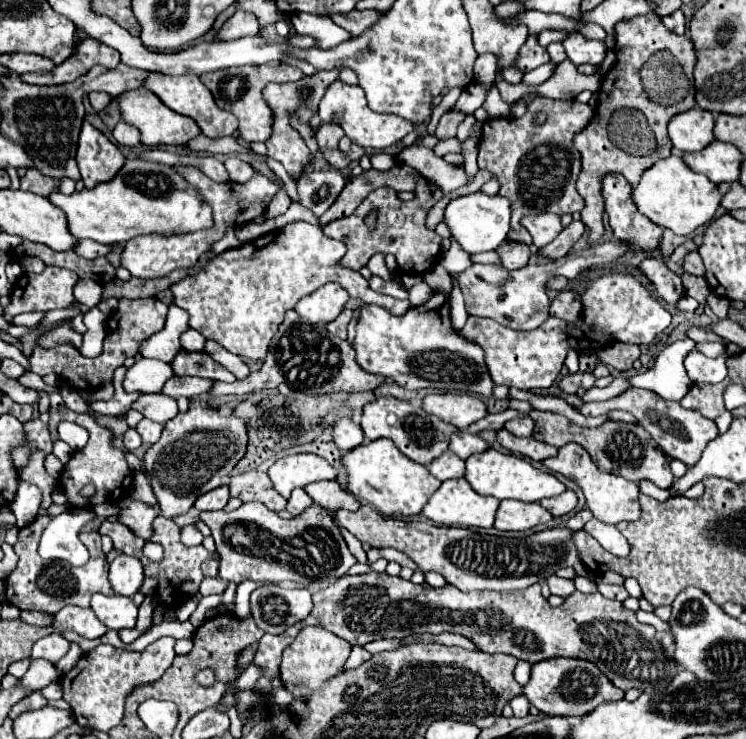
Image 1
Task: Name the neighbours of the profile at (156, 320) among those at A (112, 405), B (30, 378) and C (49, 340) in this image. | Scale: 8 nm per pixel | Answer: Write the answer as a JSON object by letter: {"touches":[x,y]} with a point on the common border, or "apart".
{"A":{"touches":[114,371]},"B":{"touches":[36,373]},"C":{"touches":[57,345]}}

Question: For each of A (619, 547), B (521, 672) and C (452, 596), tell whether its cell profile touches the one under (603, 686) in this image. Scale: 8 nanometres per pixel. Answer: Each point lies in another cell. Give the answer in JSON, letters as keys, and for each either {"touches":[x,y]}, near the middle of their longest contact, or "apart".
{"A":"apart","B":{"touches":[529,676]},"C":{"touches":[588,661]}}

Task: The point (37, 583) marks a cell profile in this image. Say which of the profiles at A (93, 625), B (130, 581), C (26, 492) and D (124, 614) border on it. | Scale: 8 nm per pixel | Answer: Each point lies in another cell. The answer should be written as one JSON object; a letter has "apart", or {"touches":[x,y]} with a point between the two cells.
{"A":{"touches":[72,605]},"B":{"touches":[109,581]},"C":{"touches":[31,521]},"D":{"touches":[100,593]}}

